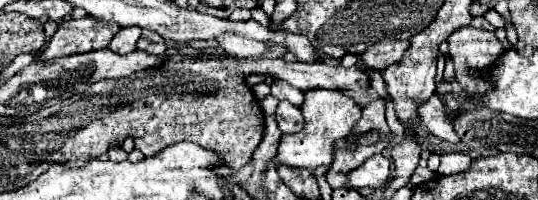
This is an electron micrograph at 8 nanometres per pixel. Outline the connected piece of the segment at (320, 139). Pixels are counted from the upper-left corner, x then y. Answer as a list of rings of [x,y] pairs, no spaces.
[[[312,88],[304,92],[304,104],[300,106],[304,116],[304,128],[298,134],[284,134],[278,146],[278,154],[274,158],[276,164],[288,164],[292,168],[308,168],[314,170],[318,166],[328,166],[332,158],[332,146],[338,138],[344,138],[352,132],[354,122],[360,118],[362,106],[356,104],[354,98],[346,96],[340,90]]]

